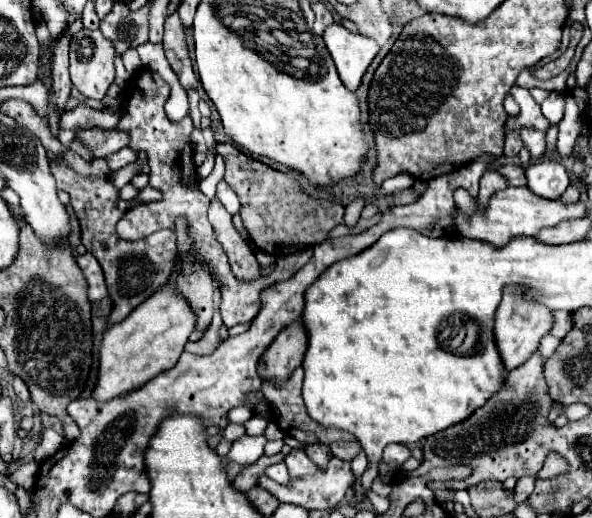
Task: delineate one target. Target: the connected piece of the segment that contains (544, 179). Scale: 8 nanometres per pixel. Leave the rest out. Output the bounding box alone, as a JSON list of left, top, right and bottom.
[527,159,569,199]

